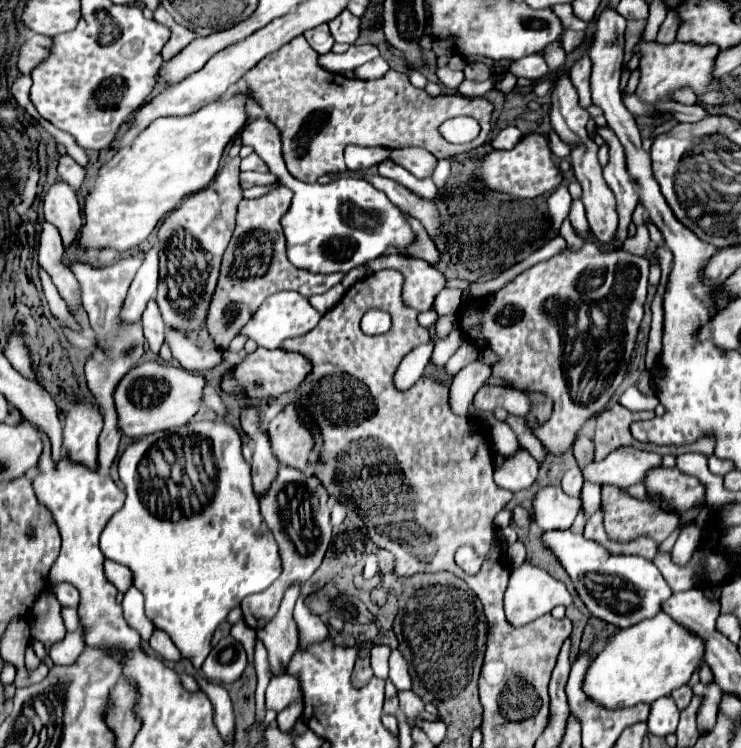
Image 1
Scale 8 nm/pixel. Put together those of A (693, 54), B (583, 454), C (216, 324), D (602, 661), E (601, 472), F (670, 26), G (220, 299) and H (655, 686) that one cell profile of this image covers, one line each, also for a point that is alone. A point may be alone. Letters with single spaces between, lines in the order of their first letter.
A
B
C G
D H
E
F

